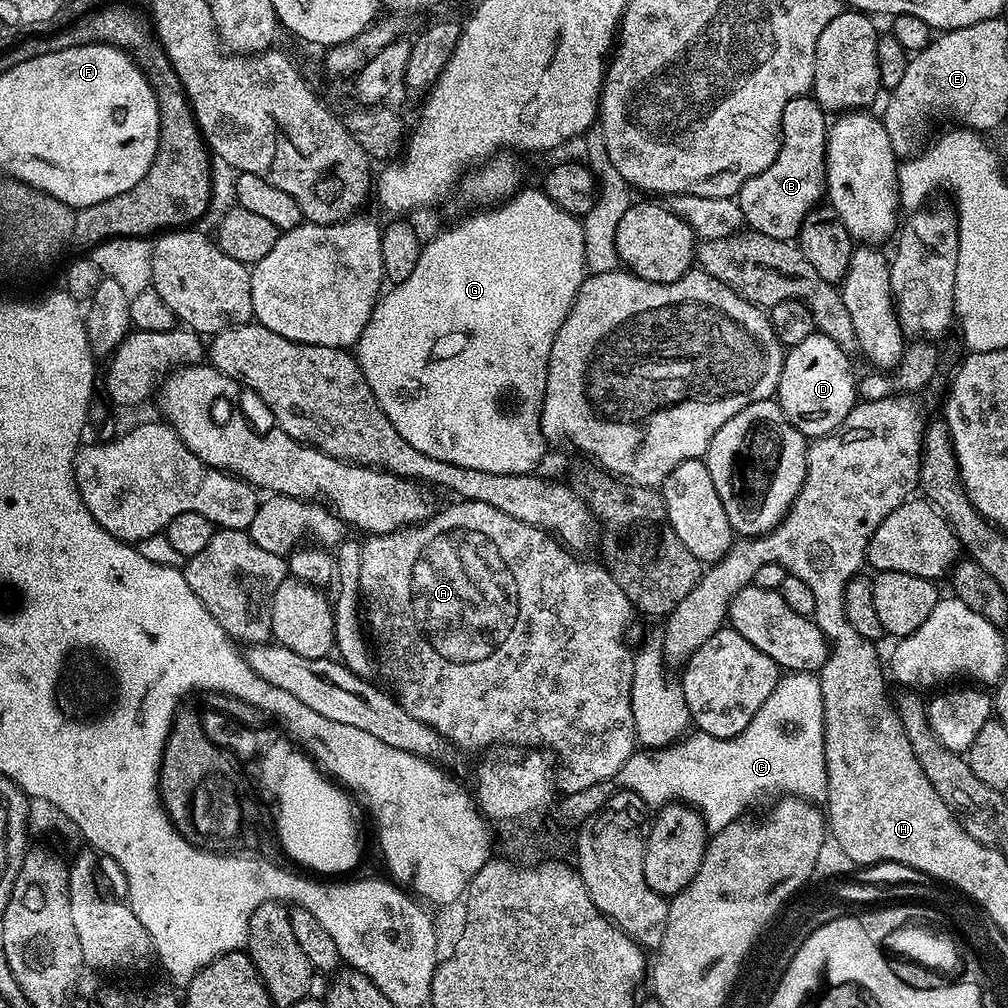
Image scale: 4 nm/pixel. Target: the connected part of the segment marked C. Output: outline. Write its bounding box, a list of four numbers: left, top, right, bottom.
[614,672,828,834]

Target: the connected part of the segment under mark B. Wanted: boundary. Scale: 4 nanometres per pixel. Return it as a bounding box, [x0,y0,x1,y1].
[738,95,829,242]

